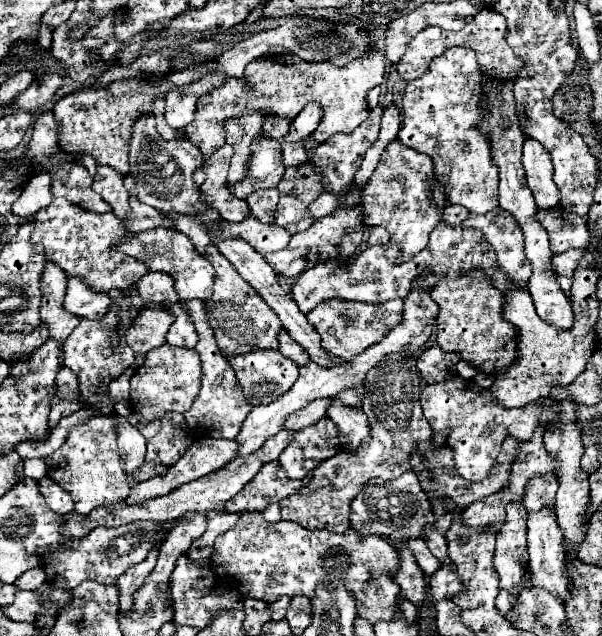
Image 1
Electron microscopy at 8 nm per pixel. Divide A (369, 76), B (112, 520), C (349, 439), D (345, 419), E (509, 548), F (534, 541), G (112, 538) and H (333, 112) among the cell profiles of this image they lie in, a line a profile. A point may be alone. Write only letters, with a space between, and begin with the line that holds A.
A H
B
C D
E
F
G

